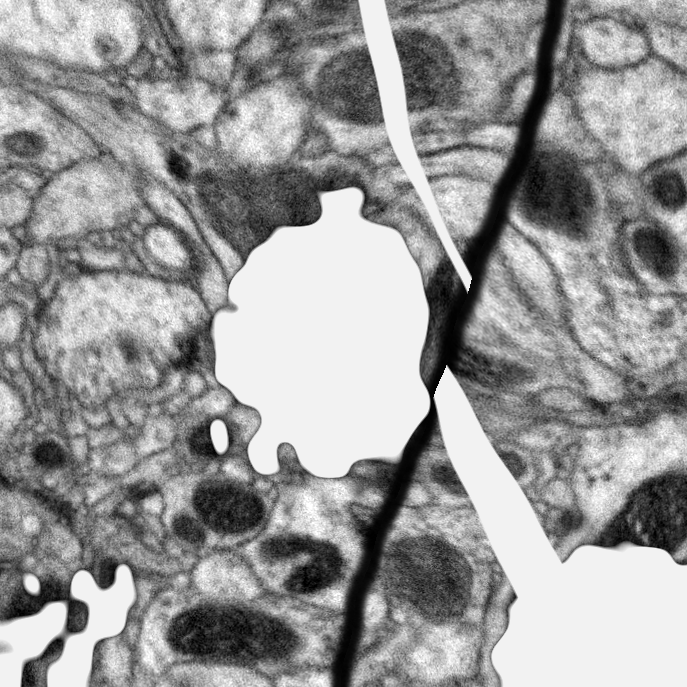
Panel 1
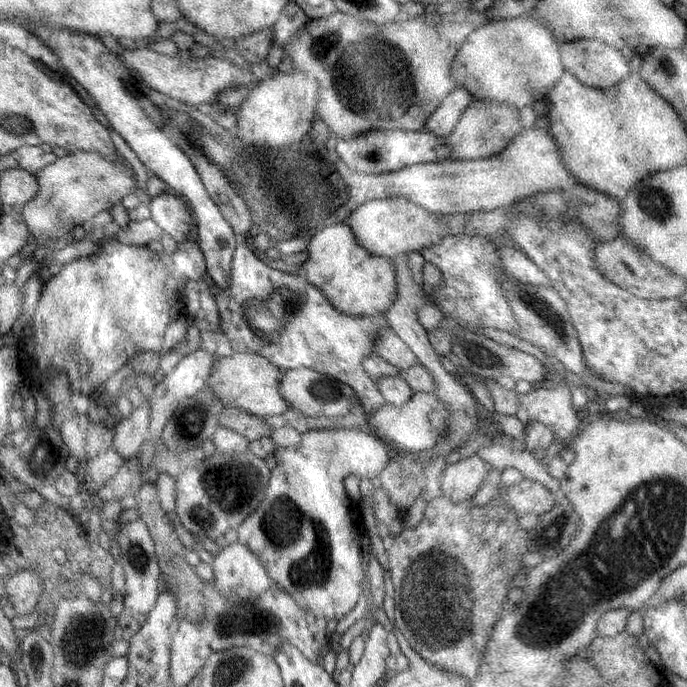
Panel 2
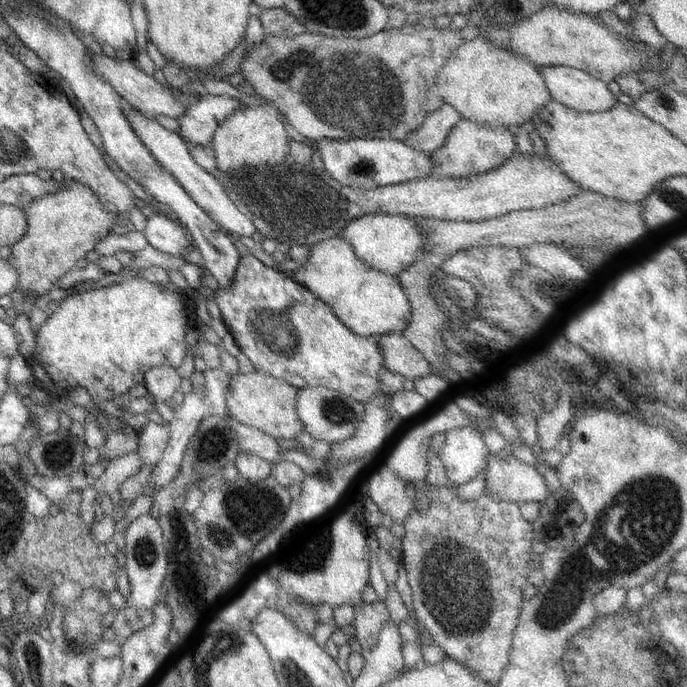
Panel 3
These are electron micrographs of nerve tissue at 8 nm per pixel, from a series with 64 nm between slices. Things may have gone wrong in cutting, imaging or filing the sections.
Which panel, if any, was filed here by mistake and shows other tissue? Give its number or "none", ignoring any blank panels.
none

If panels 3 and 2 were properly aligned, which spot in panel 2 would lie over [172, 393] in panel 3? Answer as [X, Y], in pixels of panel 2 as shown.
[150, 379]

